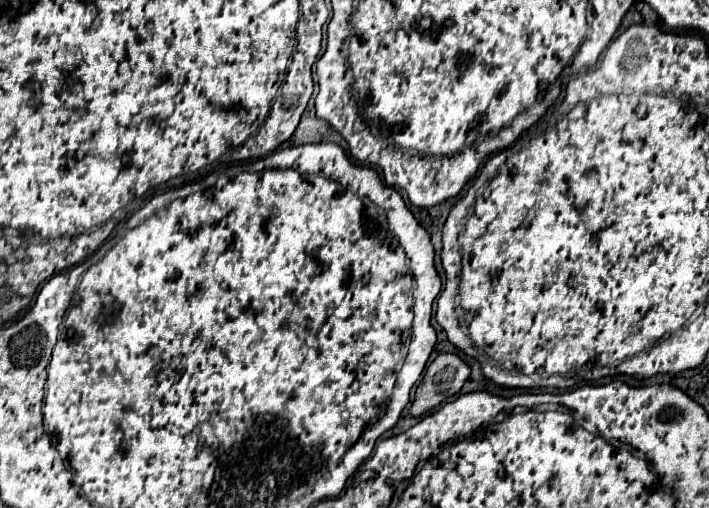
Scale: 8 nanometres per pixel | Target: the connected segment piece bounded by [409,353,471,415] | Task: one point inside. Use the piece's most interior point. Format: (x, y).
(446, 375)

